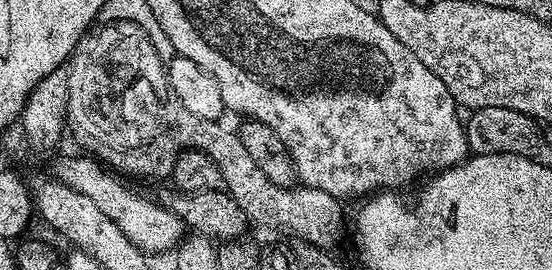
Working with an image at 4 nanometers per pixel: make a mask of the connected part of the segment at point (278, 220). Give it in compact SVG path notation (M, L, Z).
M106 21L104 23L94 24L93 28L81 38L81 41L75 47L72 57L67 62L69 70L69 90L67 91L67 103L65 104L65 116L67 118L68 128L71 133L77 136L77 141L82 145L86 154L92 155L106 166L112 167L114 170L120 171L122 174L130 173L133 177L165 177L168 178L172 174L177 157L180 153L184 153L187 149L198 149L208 155L213 162L219 167L219 171L225 180L225 189L235 199L235 203L239 203L242 211L249 216L250 222L254 226L266 225L269 229L282 229L283 232L289 233L293 237L301 237L305 241L310 241L312 245L320 245L322 247L330 247L337 241L337 236L341 233L341 205L342 202L331 196L327 191L322 189L310 189L308 187L290 187L284 189L275 183L271 183L271 179L267 179L267 175L263 175L263 171L259 171L259 166L251 160L251 155L247 155L247 147L243 147L243 143L237 138L236 132L231 128L224 129L221 121L212 121L211 119L199 119L199 115L191 115L191 111L187 111L187 107L183 107L183 103L179 103L179 99L171 91L169 86L169 74L167 72L166 62L162 61L159 54L155 51L153 40L135 23L130 21Z

